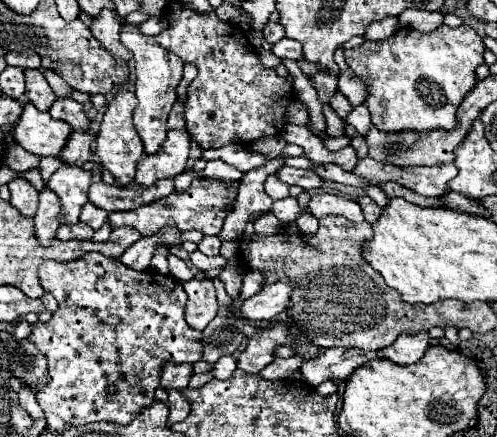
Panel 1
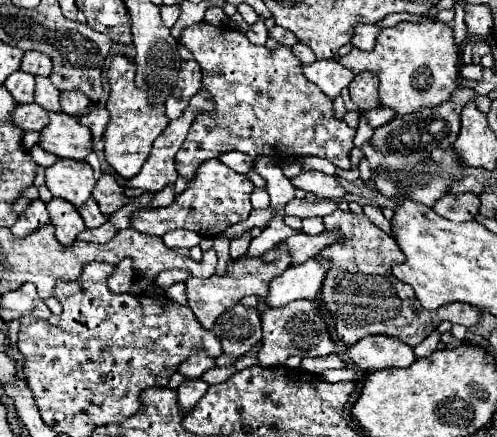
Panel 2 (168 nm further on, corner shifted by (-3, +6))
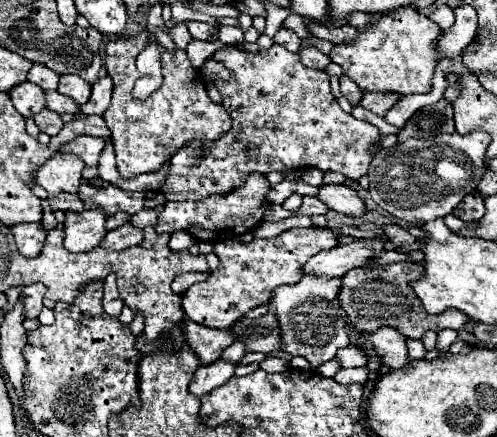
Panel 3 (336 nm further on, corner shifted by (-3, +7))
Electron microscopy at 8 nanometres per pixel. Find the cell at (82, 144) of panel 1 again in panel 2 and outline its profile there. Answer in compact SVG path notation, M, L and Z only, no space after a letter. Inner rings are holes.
M96 102L96 104L94 104L94 110L80 118L80 122L92 130L94 142L98 142L98 140L102 138L108 120L110 120L110 114L108 114L108 110L106 110L106 106L104 106L102 102Z

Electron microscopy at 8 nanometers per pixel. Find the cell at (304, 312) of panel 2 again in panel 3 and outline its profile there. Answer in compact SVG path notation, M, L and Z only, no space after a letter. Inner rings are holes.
M304 277L296 285L282 285L272 293L268 305L278 319L280 347L284 353L292 357L300 355L308 359L312 367L318 367L320 363L334 359L338 349L350 343L344 323L344 311L340 309L340 303L336 299L338 289L340 279Z

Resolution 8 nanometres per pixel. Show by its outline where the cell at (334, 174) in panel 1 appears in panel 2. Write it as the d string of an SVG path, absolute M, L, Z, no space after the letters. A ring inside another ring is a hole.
M448 194L444 196L444 200L436 202L434 212L456 222L466 222L474 220L478 208L480 208L480 198L476 194Z

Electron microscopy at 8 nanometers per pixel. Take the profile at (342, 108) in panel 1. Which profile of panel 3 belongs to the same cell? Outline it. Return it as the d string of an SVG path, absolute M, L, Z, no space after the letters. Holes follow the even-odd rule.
M340 77L340 91L342 91L342 95L350 101L350 105L352 107L356 107L358 103L360 103L360 97L362 97L362 91L360 91L360 87L356 87L354 83L352 83L352 79L348 79L348 77Z

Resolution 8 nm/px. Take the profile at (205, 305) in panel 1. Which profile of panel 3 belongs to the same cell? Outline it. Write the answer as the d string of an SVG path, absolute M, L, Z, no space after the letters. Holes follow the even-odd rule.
M290 229L274 239L254 239L242 243L238 239L216 241L214 253L220 257L218 271L206 281L194 283L182 295L182 309L194 321L210 329L228 329L252 307L268 303L278 285L292 285L302 279L302 265L316 253L336 247L336 235L330 229Z

